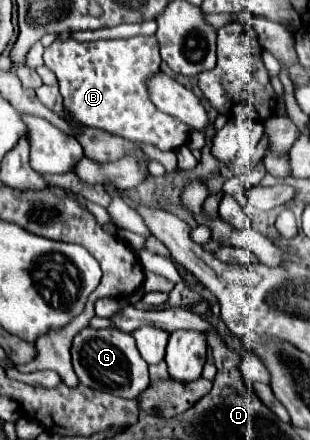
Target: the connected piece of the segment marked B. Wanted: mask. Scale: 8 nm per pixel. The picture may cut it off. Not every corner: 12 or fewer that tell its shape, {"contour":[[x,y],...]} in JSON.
{"contour":[[154,35],[54,41],[44,63],[86,127],[174,151]]}

